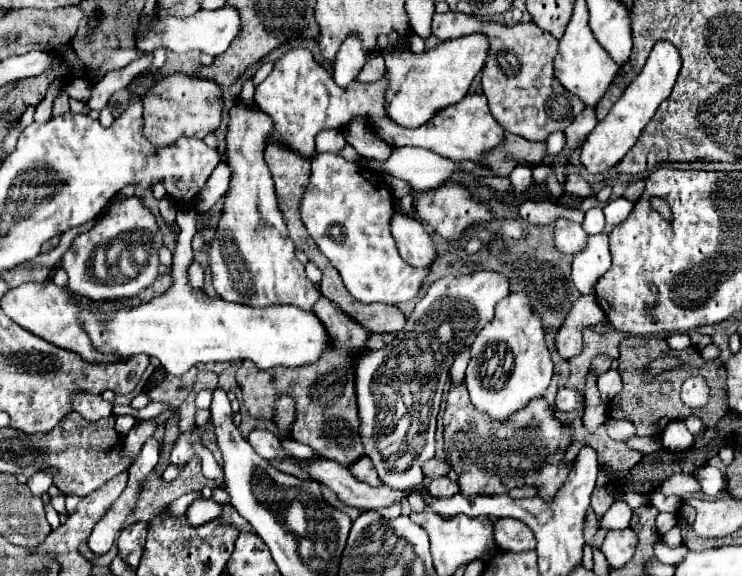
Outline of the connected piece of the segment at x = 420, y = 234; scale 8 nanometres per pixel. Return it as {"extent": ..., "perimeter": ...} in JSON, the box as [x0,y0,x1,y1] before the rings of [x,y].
{"extent":[392,214,438,268],"perimeter":[[[394,214],[392,216],[392,236],[396,240],[396,248],[400,256],[404,258],[404,262],[414,268],[426,268],[438,256],[430,234],[412,216]]]}

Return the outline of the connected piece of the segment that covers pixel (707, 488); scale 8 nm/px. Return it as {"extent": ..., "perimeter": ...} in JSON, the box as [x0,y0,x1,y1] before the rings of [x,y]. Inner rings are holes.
{"extent":[694,466,726,498],"perimeter":[[[702,466],[702,468],[698,468],[698,470],[694,472],[694,478],[700,482],[702,490],[704,490],[708,496],[714,496],[714,498],[716,498],[716,496],[724,490],[724,486],[726,486],[724,474],[722,474],[718,468],[714,468],[714,466]]]}

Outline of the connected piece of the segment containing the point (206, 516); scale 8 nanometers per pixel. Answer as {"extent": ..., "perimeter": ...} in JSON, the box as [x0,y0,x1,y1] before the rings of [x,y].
{"extent":[186,498,222,526],"perimeter":[[[200,498],[200,500],[196,500],[196,502],[188,508],[186,514],[188,514],[190,524],[192,524],[192,526],[198,526],[198,524],[204,524],[204,522],[208,522],[208,520],[218,518],[220,512],[222,512],[222,506],[220,506],[216,500],[212,500],[212,498]]]}

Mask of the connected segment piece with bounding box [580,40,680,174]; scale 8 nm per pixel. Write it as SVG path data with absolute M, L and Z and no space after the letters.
M660 40L652 48L642 72L630 82L630 86L612 106L610 114L602 122L598 122L598 126L588 134L586 142L582 144L580 162L590 174L604 174L626 156L626 152L636 144L644 126L650 122L650 118L658 110L660 102L670 96L678 72L680 72L680 52L676 50L676 46L672 46L672 42Z

